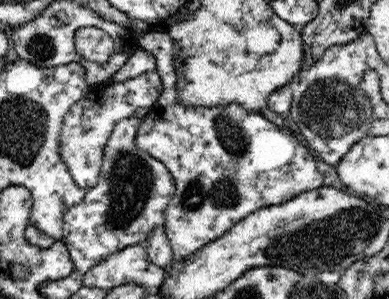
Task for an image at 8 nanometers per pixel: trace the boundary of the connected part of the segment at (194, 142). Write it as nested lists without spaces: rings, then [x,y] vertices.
[[[168,32],[137,33],[135,40],[136,46],[153,54],[156,59],[156,72],[162,78],[163,84],[162,94],[148,108],[147,115],[140,122],[135,145],[139,150],[161,161],[175,181],[176,191],[164,214],[164,228],[172,249],[170,265],[187,259],[257,209],[280,205],[300,193],[323,186],[323,175],[317,169],[313,155],[309,154],[309,147],[301,145],[289,131],[283,131],[260,112],[249,112],[239,107],[239,104],[214,105],[210,108],[183,106],[175,88],[177,76],[173,64],[173,40]]]

